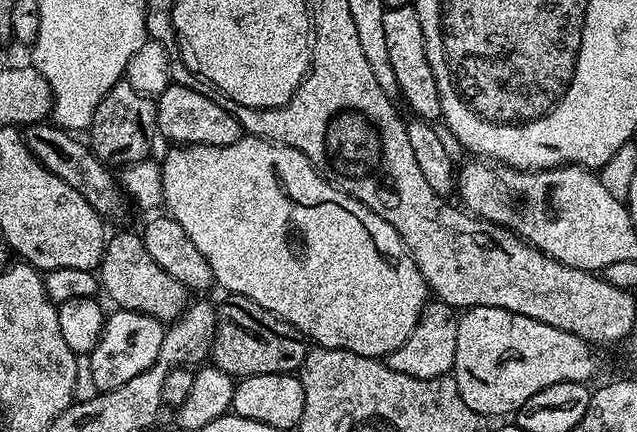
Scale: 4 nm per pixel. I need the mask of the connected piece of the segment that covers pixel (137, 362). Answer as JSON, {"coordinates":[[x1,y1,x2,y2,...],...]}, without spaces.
{"coordinates":[[119,308,113,309,104,319,104,330,96,341,96,346,87,355,87,377,92,379,97,391,122,388,126,380,134,380,146,372,160,359,160,349,164,343,165,323,138,312]]}

